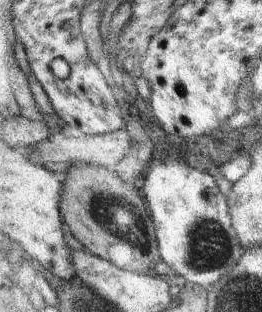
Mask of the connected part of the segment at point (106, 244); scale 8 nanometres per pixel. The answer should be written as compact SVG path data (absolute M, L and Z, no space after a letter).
M94 164L72 166L62 176L65 223L87 250L124 270L148 273L156 268L162 260L157 224L143 189L128 184L116 169Z

